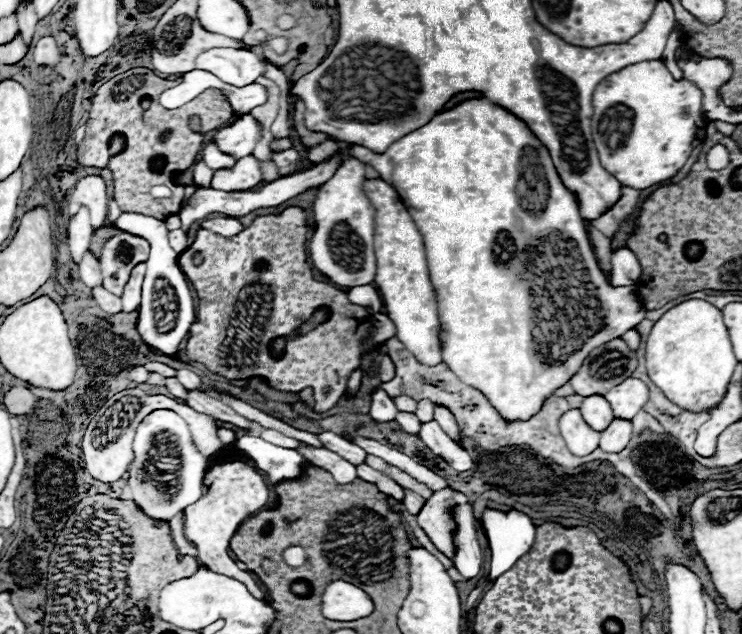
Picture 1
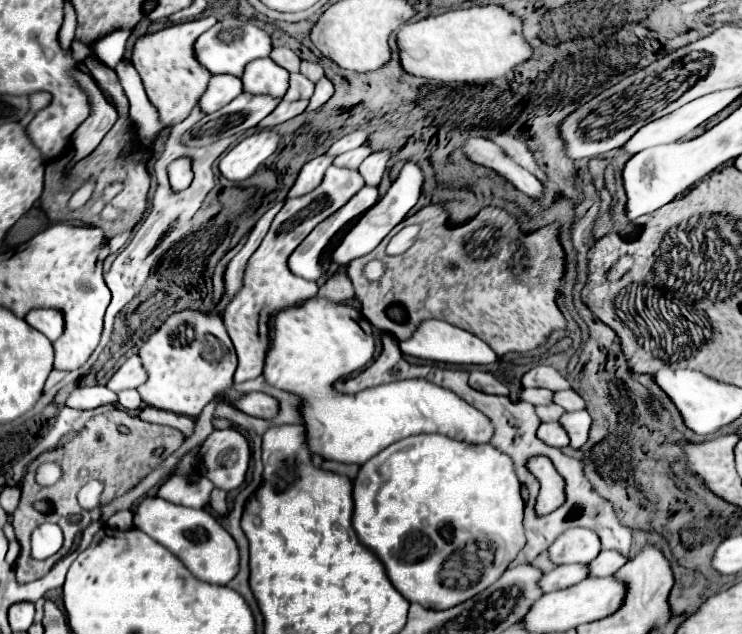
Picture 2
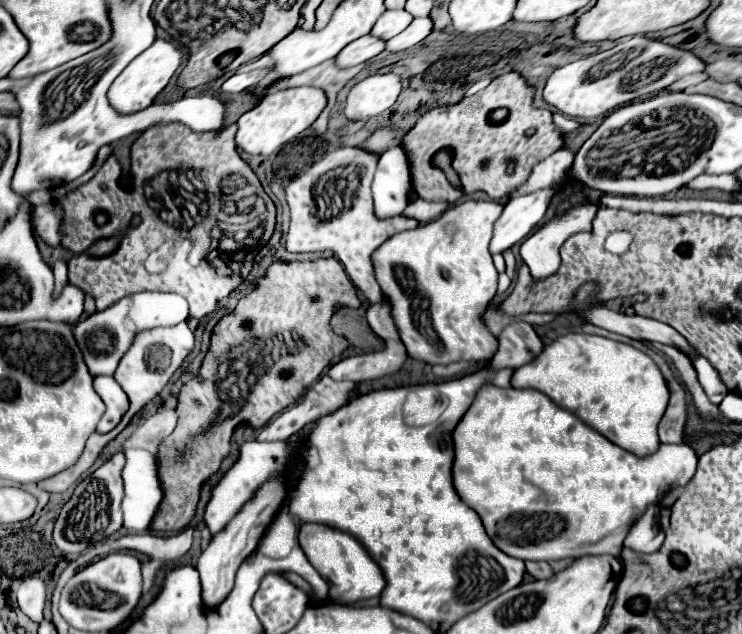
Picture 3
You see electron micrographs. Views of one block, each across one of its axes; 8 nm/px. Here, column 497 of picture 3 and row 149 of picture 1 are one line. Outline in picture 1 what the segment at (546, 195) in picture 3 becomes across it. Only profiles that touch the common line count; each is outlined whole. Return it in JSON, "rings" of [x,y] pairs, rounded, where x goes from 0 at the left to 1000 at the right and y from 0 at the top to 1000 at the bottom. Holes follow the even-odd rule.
{"rings":[[[321,183],[318,192],[305,202],[299,202],[288,224],[296,230],[296,237],[305,237],[305,243],[313,243],[318,249],[340,243],[342,230],[353,218],[353,196],[342,183]]]}

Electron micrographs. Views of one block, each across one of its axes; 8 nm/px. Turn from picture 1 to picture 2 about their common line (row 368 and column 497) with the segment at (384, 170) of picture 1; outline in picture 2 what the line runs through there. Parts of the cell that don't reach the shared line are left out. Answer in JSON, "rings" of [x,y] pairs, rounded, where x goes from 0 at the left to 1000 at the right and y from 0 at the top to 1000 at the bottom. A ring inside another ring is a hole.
{"rings":[[[563,685],[563,688],[553,688],[544,691],[539,697],[526,700],[523,707],[518,707],[515,713],[509,713],[507,719],[501,719],[501,726],[496,726],[493,732],[485,735],[477,760],[474,760],[474,785],[477,785],[477,814],[474,814],[474,830],[480,833],[480,845],[482,852],[499,864],[520,893],[523,912],[531,921],[531,927],[550,946],[550,950],[561,950],[569,953],[571,959],[585,959],[585,962],[598,962],[598,959],[609,959],[636,940],[642,940],[644,934],[650,934],[652,927],[658,927],[663,918],[668,918],[677,902],[685,896],[685,890],[695,880],[695,874],[704,868],[709,845],[706,845],[706,833],[704,833],[704,817],[706,817],[706,789],[701,782],[701,760],[693,748],[690,738],[690,726],[677,716],[674,710],[668,710],[660,700],[631,700],[631,697],[617,697],[609,694],[604,688],[596,685]]]}

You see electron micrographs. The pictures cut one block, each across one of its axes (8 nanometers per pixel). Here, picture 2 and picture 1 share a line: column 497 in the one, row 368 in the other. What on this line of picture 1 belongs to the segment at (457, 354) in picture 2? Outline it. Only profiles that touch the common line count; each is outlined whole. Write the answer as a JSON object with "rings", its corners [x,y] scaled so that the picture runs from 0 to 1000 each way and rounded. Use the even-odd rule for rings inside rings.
{"rings":[[[480,580],[480,584],[472,590],[469,603],[466,603],[466,621],[469,621],[472,628],[477,628],[477,625],[485,618],[485,609],[488,609],[488,584]]]}

